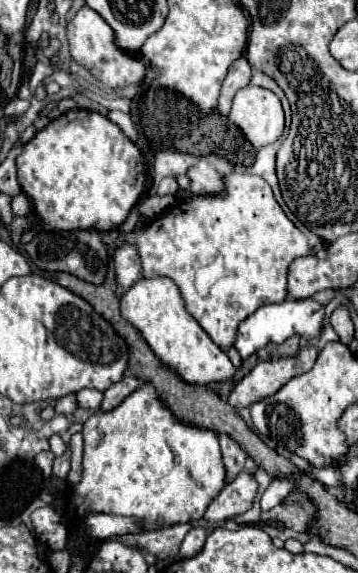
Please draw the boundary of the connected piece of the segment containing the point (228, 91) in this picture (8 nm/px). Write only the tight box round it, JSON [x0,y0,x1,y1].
[218,57,252,115]

